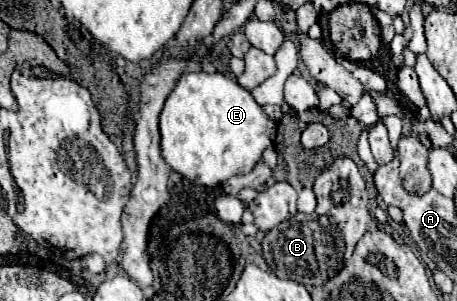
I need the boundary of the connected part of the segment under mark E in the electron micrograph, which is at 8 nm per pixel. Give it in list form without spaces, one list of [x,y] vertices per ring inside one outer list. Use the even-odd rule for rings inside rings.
[[[200,70],[182,74],[160,112],[160,148],[164,162],[198,186],[218,186],[232,176],[248,174],[258,164],[262,152],[274,142],[274,136],[276,122],[264,114],[248,90],[220,72],[208,74]]]

